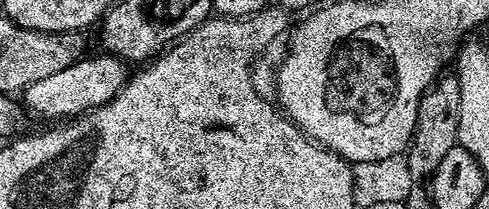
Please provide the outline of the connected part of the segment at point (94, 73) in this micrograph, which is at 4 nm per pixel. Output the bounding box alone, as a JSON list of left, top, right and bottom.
[22,55,130,119]

